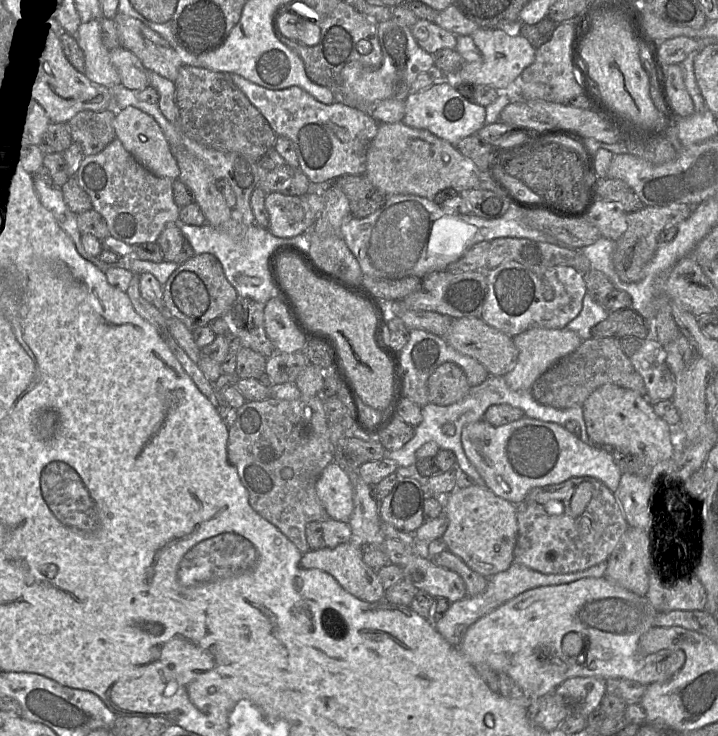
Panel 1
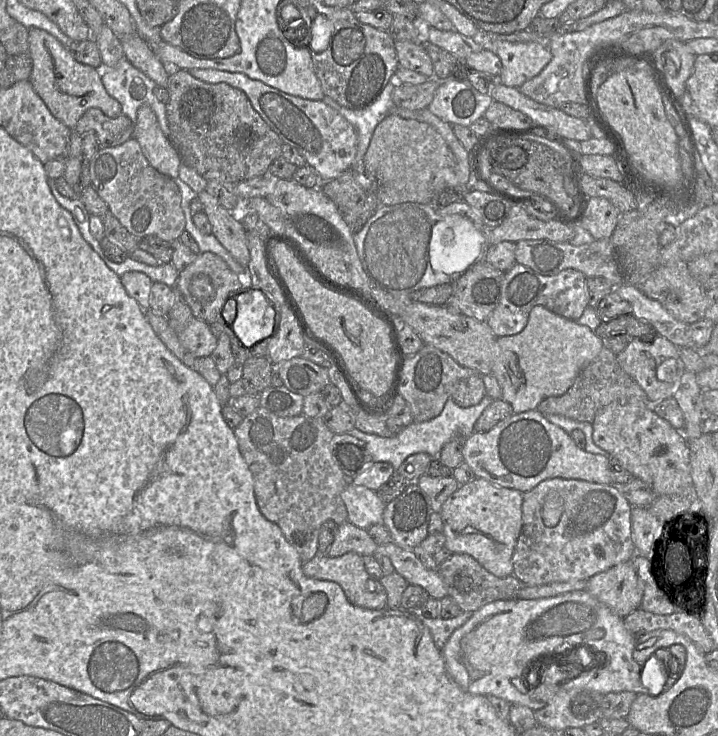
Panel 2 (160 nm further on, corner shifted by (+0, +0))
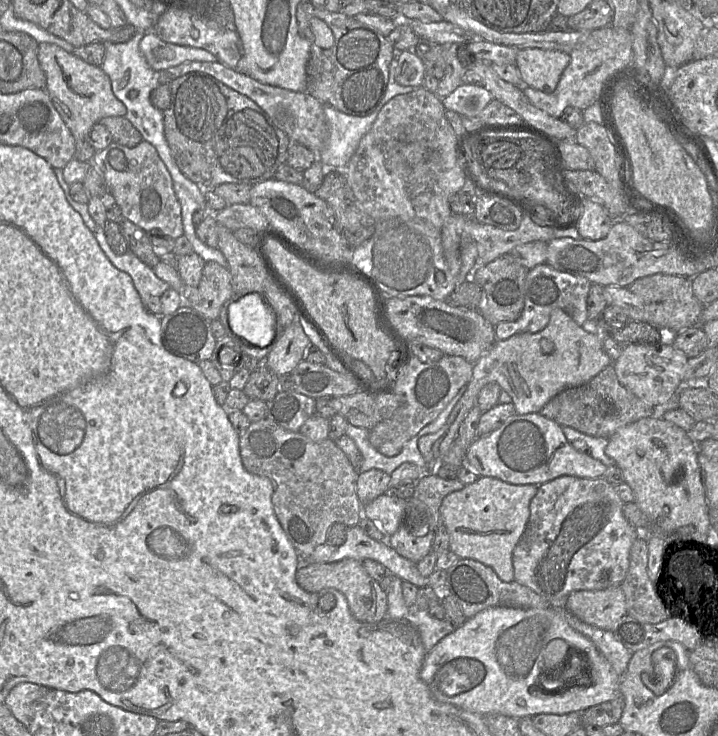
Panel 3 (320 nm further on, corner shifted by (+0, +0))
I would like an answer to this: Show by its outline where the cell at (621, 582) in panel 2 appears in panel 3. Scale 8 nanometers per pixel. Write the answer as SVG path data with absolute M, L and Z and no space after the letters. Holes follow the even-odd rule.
M620 586L572 592L567 598L566 609L581 621L605 631L614 631L619 621L627 615L626 599Z

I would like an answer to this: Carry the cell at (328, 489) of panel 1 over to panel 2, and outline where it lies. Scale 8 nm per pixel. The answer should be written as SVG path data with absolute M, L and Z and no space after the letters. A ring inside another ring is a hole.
M349 482L342 491L341 498L347 509L348 522L366 530L382 523L386 504L376 491Z

